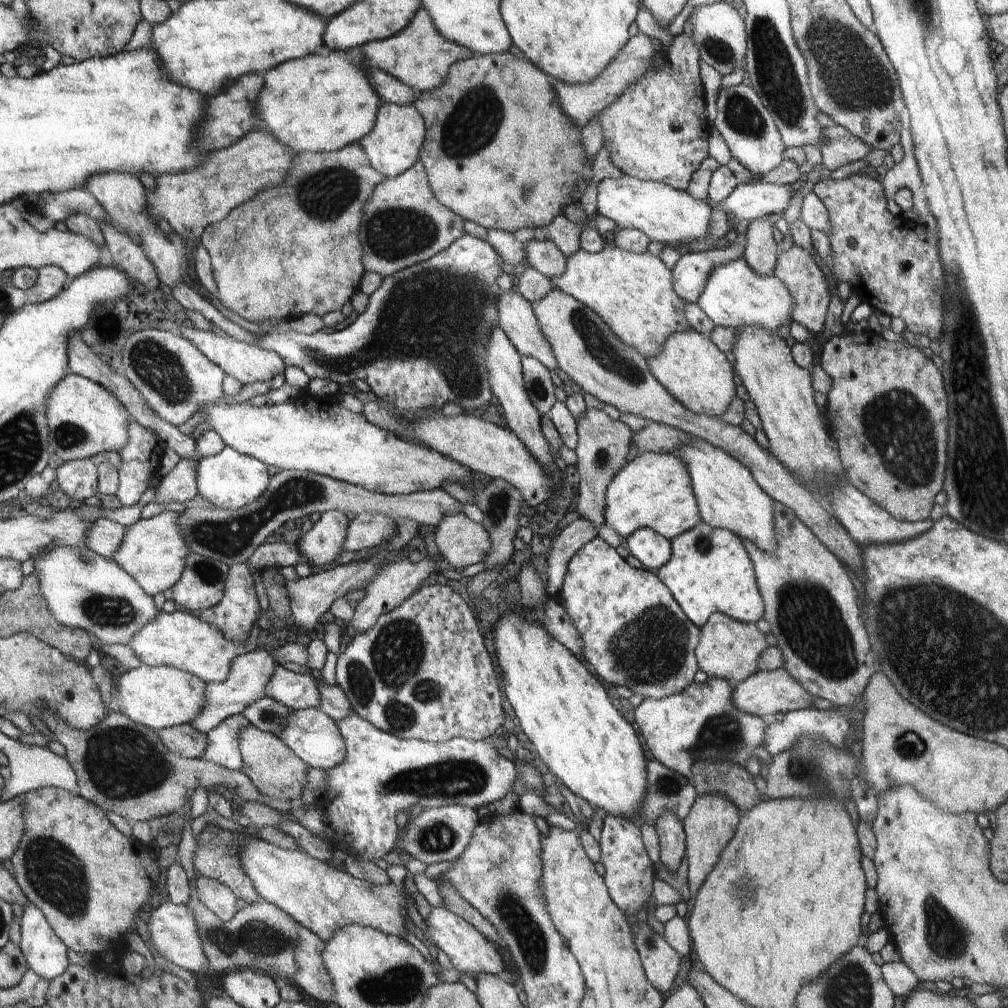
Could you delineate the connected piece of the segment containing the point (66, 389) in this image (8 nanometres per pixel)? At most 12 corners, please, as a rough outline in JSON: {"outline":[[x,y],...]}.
{"outline":[[66,375],[47,402],[50,450],[66,461],[122,450],[123,404]]}

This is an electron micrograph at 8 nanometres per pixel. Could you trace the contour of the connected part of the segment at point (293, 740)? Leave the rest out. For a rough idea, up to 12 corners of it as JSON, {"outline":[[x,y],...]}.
{"outline":[[321,709],[293,712],[279,737],[309,767],[342,764],[346,745]]}

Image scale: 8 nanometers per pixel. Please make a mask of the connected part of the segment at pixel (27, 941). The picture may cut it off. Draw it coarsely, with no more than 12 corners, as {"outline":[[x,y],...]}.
{"outline":[[32,902],[23,906],[20,950],[50,982],[69,965],[68,947]]}

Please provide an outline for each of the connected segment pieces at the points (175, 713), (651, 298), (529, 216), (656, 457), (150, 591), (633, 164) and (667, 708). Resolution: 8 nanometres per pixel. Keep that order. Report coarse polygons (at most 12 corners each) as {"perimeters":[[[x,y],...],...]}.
{"perimeters":[[[140,665],[115,682],[121,712],[159,731],[191,723],[208,683]],[[578,249],[550,279],[646,360],[691,328],[649,251]],[[456,61],[413,105],[433,195],[544,228],[593,160],[548,75]],[[676,453],[632,455],[608,485],[623,540],[670,541],[702,522]],[[179,514],[126,522],[112,558],[151,597],[191,552]],[[699,52],[664,61],[597,117],[622,174],[686,191],[708,156]],[[708,677],[634,720],[654,758],[689,781],[706,759],[746,768],[769,724]]]}

